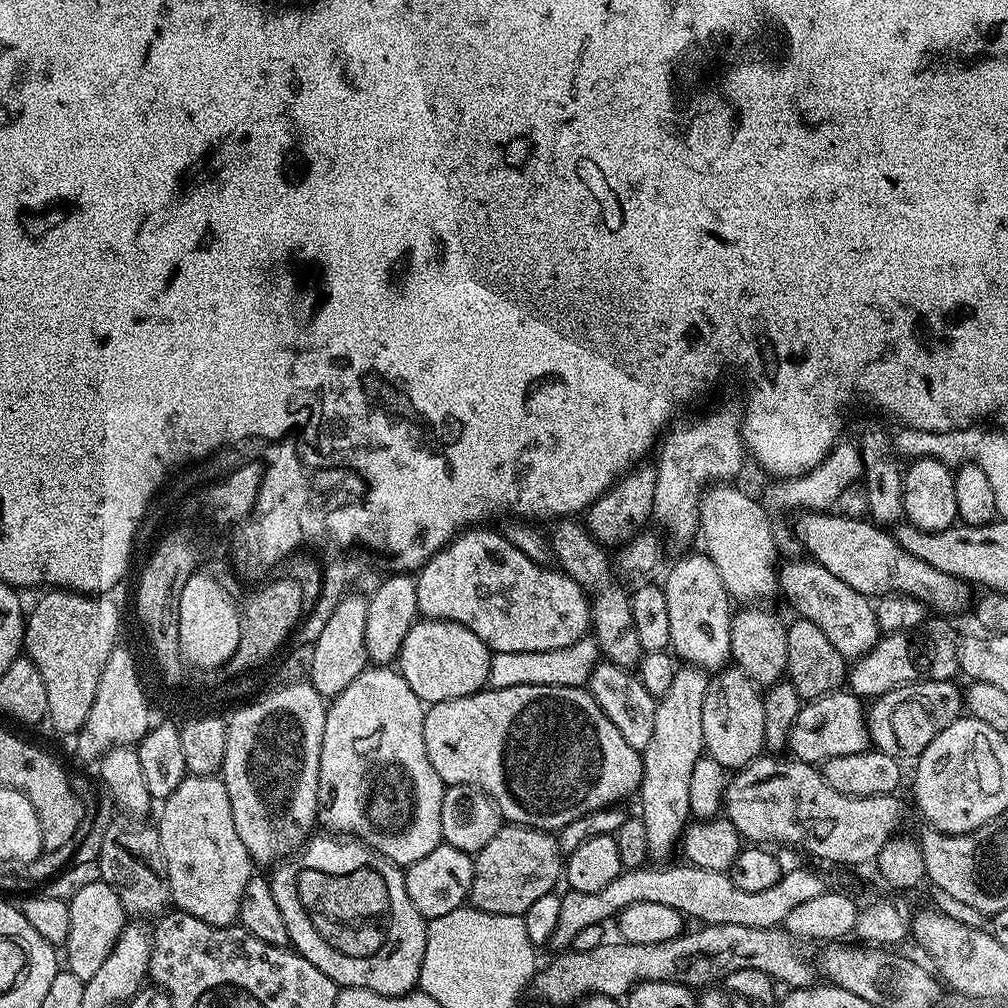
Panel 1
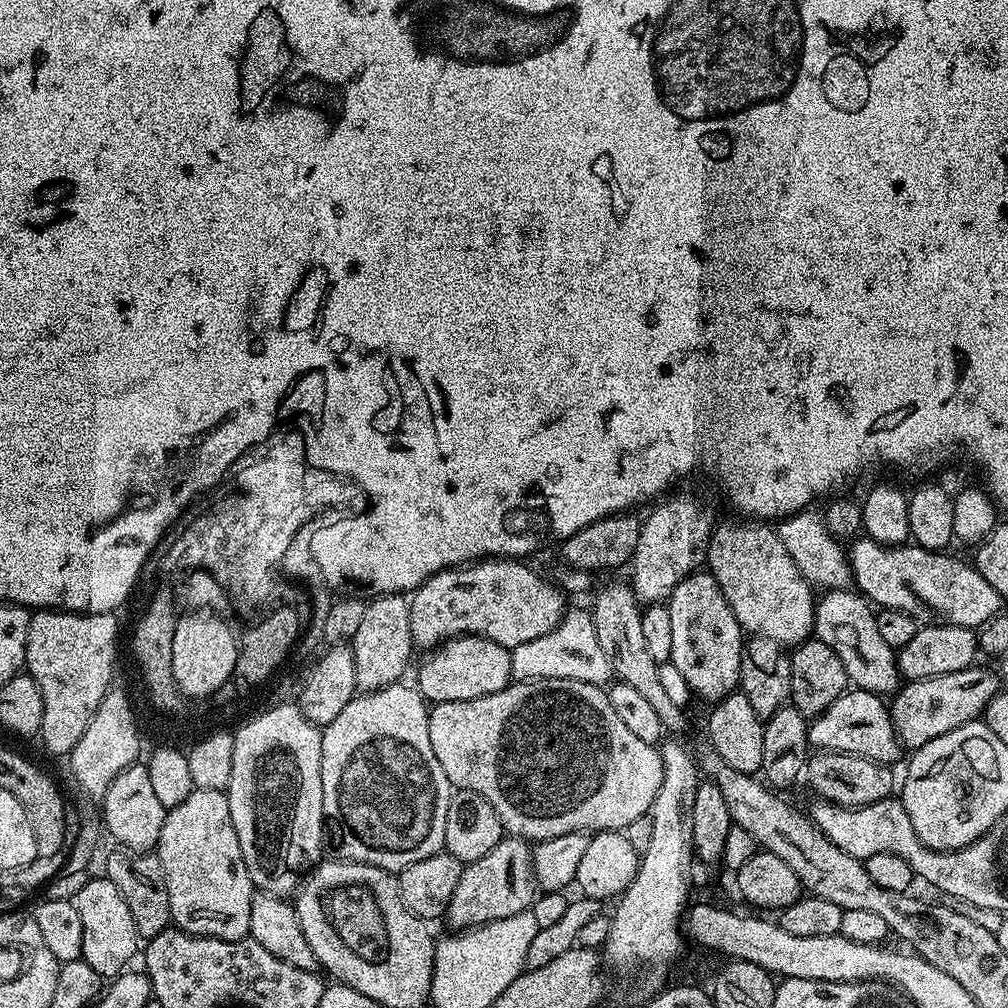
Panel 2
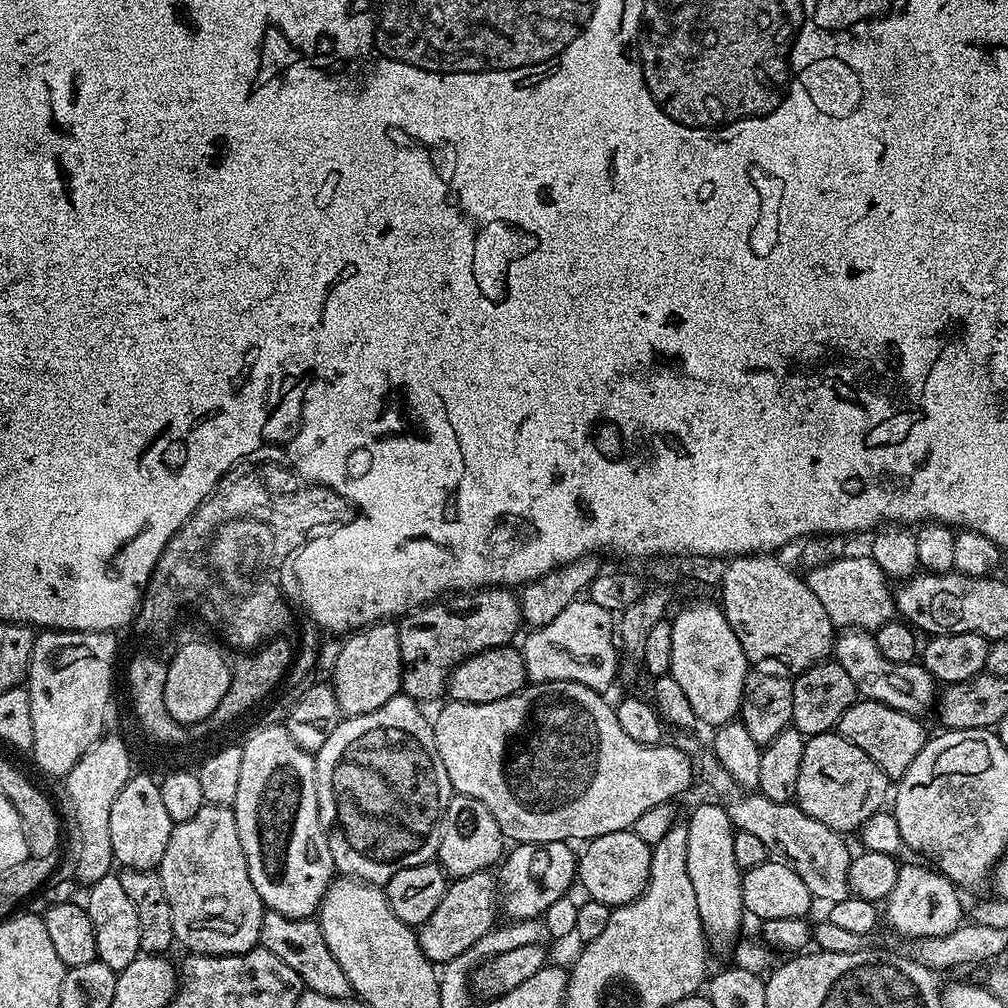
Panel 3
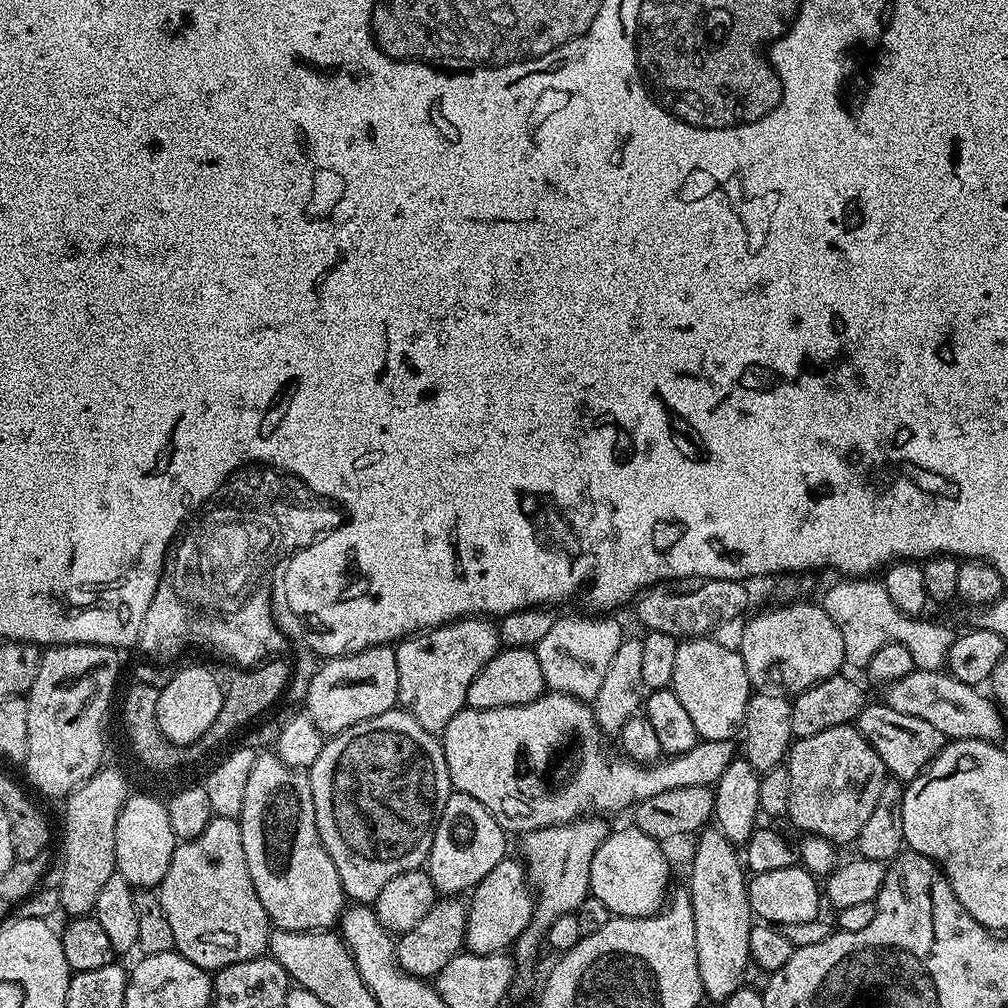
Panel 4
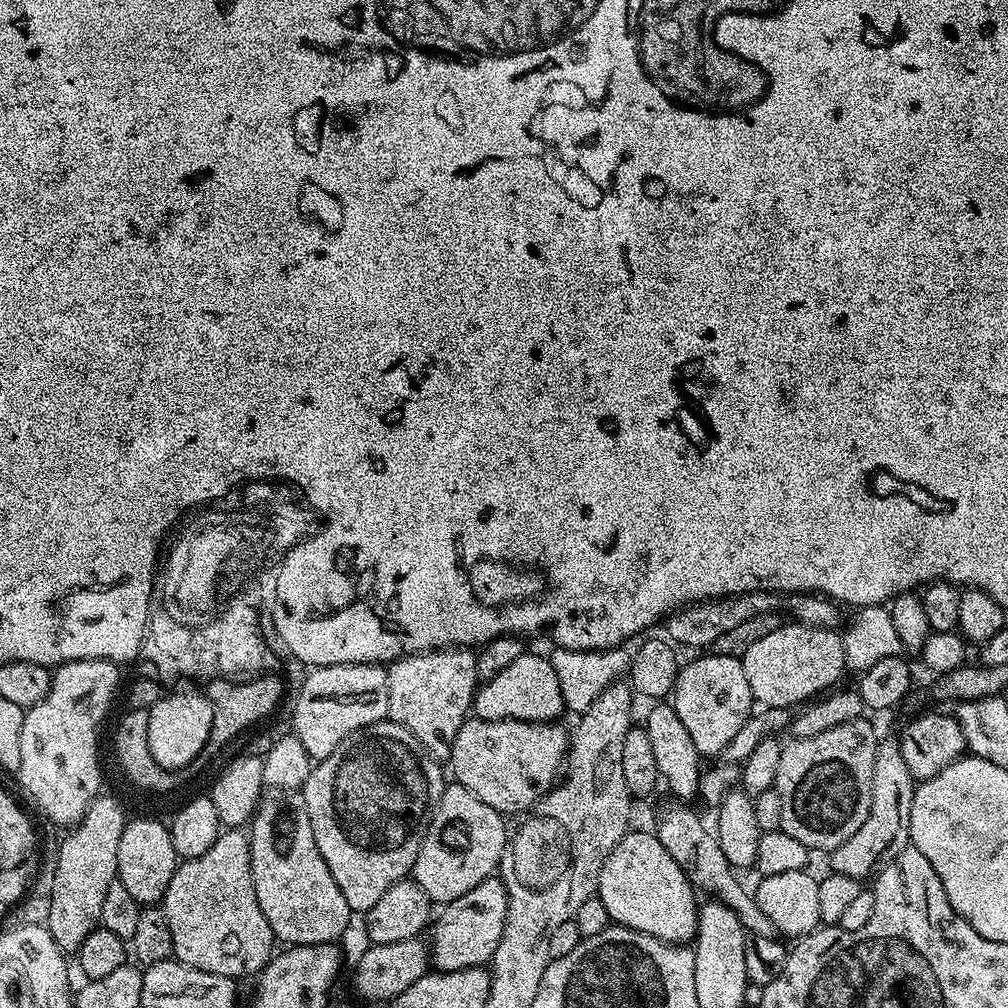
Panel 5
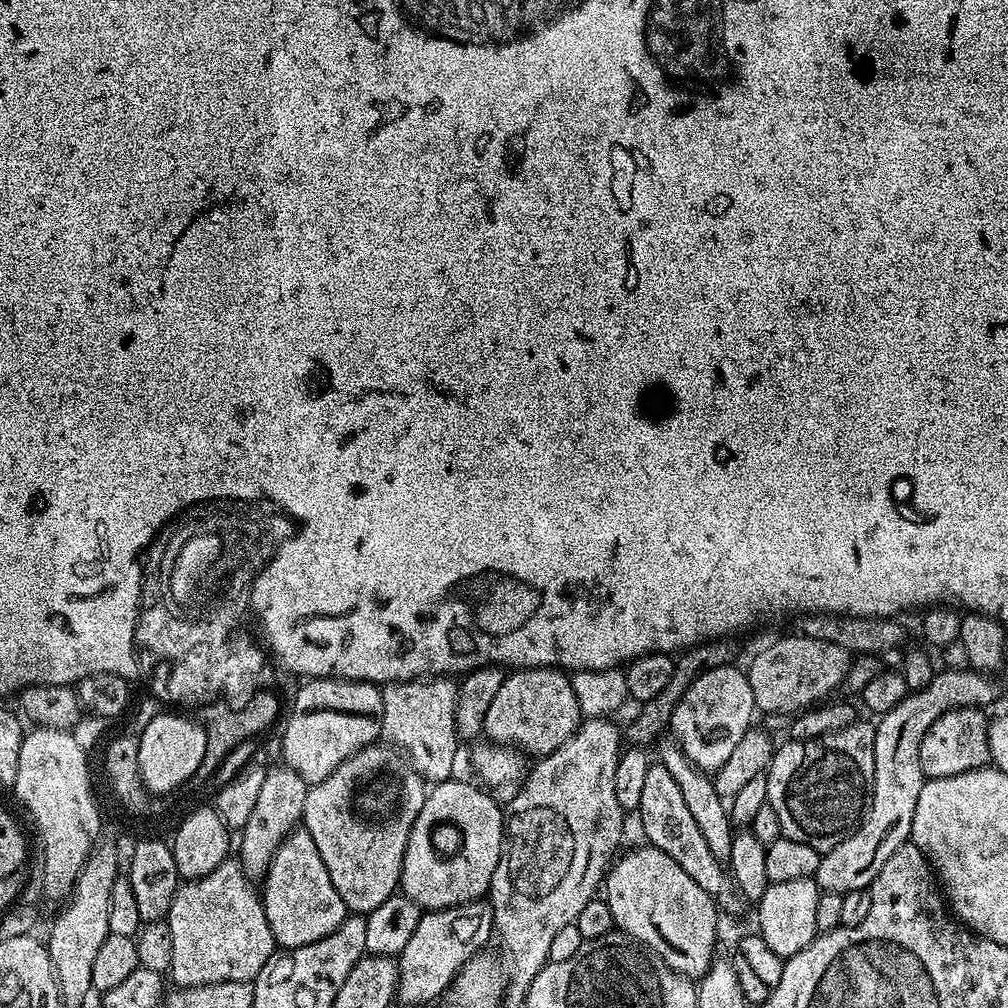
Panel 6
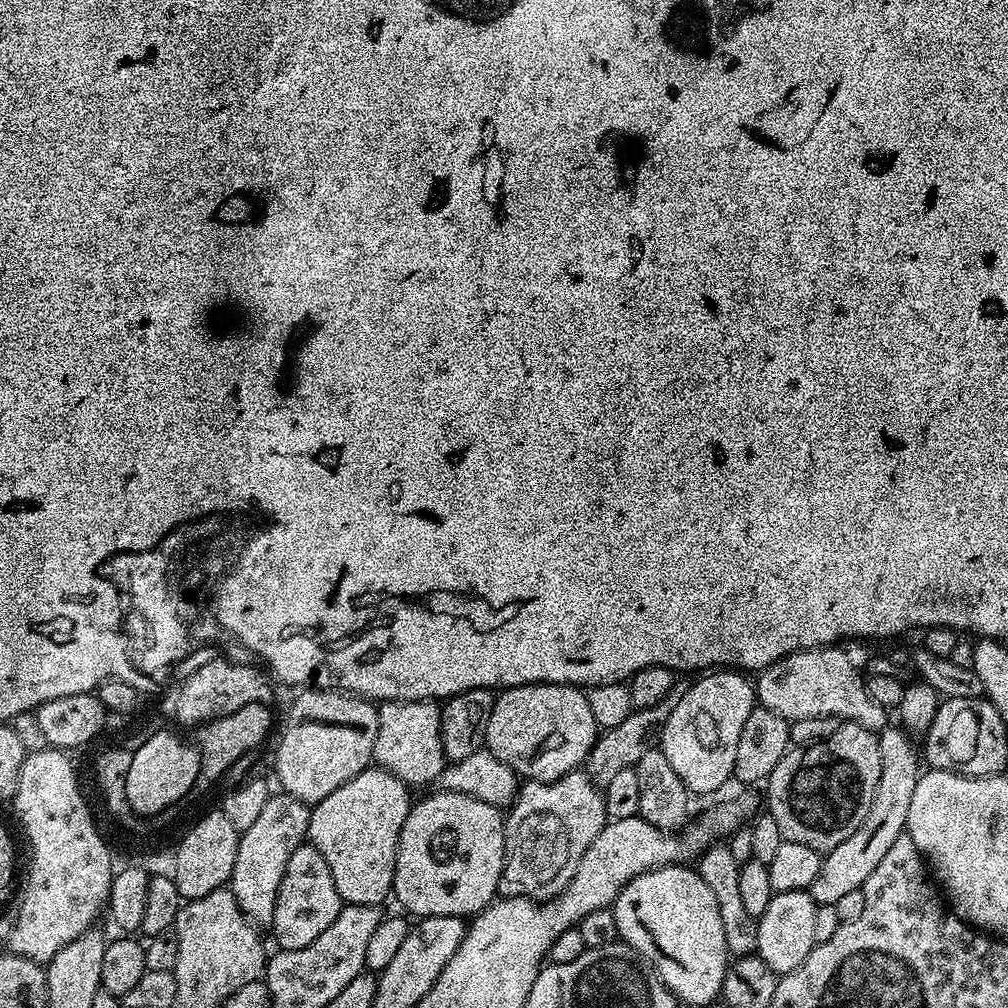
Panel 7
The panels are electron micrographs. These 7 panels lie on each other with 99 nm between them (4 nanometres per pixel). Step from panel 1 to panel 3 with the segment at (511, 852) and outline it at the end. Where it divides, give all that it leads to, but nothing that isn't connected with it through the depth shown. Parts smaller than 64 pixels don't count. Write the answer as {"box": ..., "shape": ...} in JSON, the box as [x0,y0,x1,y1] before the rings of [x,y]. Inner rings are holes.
{"box":[419,871,498,966],"shape":[[[491,871],[455,877],[445,890],[442,902],[438,902],[438,910],[430,914],[426,923],[419,925],[420,945],[426,958],[437,966],[443,966],[470,951],[478,938],[492,931],[497,923],[496,912],[498,916],[498,880]]]}

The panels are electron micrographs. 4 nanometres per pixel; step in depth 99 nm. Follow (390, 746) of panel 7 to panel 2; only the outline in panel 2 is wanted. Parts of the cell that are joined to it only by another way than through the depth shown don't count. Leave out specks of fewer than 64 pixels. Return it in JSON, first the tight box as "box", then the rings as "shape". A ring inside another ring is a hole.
{"box":[410,558,566,650],"shape":[[[485,558],[434,573],[410,596],[413,645],[431,650],[453,636],[481,636],[511,650],[554,630],[566,613],[565,593],[524,564],[516,558]]]}

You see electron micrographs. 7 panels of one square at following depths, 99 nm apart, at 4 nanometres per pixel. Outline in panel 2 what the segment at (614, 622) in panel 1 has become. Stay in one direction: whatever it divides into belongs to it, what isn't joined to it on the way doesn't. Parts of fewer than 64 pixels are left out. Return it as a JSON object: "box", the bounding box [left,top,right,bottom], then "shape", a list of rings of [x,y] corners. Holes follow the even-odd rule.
{"box":[590,583,685,734],"shape":[[[631,583],[608,584],[605,588],[597,587],[590,605],[590,613],[594,624],[594,633],[598,638],[598,643],[602,646],[602,651],[606,654],[606,659],[612,667],[612,675],[619,683],[631,686],[638,690],[646,702],[650,702],[650,707],[658,713],[658,718],[662,722],[665,733],[680,734],[684,728],[685,711],[678,706],[674,706],[674,701],[666,695],[666,690],[658,683],[658,670],[660,665],[656,659],[648,653],[646,641],[642,634],[642,618],[640,617],[642,606],[632,592]]]}

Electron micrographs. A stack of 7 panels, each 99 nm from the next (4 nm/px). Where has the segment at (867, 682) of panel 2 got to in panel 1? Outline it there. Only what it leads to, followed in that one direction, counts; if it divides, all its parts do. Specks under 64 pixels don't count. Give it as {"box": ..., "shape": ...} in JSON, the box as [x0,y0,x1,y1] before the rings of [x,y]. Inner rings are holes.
{"box":[779,558,882,662],"shape":[[[792,558],[787,561],[789,564],[779,565],[779,595],[784,595],[792,603],[795,615],[799,619],[814,622],[814,626],[818,626],[818,630],[822,630],[822,634],[830,638],[834,650],[838,650],[838,654],[842,654],[845,661],[851,662],[866,655],[882,635],[876,624],[873,601],[858,594],[858,590],[853,590],[851,586],[846,586],[846,582],[834,578],[834,574],[830,574],[830,570],[826,570],[820,564],[808,558],[800,559]]]}

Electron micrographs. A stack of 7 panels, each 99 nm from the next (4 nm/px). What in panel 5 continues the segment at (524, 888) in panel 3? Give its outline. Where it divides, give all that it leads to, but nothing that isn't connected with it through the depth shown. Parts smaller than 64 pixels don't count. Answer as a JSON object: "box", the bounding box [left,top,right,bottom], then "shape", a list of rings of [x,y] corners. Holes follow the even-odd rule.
{"box":[430,874,507,972],"shape":[[[496,874],[488,876],[478,886],[474,886],[470,894],[462,894],[462,898],[458,898],[453,904],[443,905],[430,924],[431,967],[437,972],[453,972],[487,965],[494,950],[498,950],[498,942],[502,942],[507,909],[506,886]]]}

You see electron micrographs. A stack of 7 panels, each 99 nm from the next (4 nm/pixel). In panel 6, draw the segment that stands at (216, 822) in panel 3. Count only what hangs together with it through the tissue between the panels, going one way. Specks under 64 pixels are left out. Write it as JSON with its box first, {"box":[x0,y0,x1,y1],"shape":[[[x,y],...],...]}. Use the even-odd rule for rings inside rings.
{"box":[166,859,278,988],"shape":[[[239,859],[224,860],[210,874],[197,880],[181,883],[174,894],[174,902],[166,917],[170,926],[170,939],[174,941],[174,958],[170,969],[171,983],[177,988],[197,988],[227,980],[256,979],[266,962],[277,951],[278,945],[270,934],[270,922],[266,922],[264,902],[253,881],[242,870]]]}

